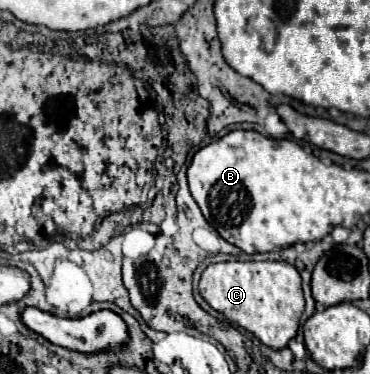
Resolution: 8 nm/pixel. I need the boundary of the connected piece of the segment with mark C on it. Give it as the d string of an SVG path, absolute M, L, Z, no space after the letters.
M227 261L209 265L201 275L199 291L215 311L253 333L271 349L287 347L289 339L297 335L299 317L305 309L301 275L283 261Z

